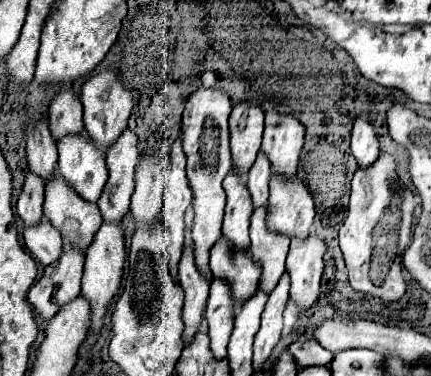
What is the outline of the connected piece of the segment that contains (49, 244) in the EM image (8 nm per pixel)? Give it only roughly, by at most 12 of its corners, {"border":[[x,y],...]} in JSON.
{"border":[[51,223],[25,229],[29,253],[43,267],[63,253],[63,237]]}

